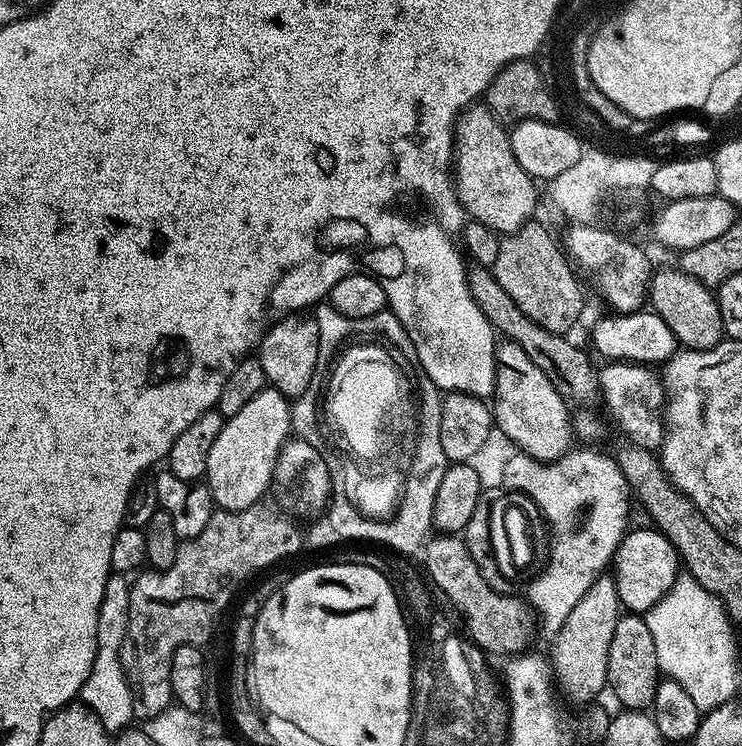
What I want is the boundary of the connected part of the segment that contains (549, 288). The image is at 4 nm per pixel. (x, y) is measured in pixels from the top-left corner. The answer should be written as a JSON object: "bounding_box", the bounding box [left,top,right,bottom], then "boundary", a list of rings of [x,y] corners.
{"bounding_box":[492,218,584,334],"boundary":[[[533,218],[525,222],[518,231],[509,232],[501,239],[498,262],[494,262],[492,272],[498,286],[518,302],[522,314],[538,322],[538,326],[546,326],[546,330],[568,334],[584,312],[584,292],[572,273],[573,261],[566,255],[561,241],[559,244],[551,230],[538,220]]]}

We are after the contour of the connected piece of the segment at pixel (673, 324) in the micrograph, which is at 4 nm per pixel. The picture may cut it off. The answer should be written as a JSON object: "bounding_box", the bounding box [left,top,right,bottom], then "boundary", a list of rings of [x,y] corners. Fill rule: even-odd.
{"bounding_box":[650,267,725,352],"boundary":[[[679,267],[664,268],[653,271],[650,285],[650,308],[657,312],[670,326],[670,330],[676,338],[677,345],[685,349],[697,352],[698,350],[710,350],[718,346],[725,339],[722,326],[722,310],[718,310],[716,293],[702,282],[698,282],[690,274],[681,272]]]}

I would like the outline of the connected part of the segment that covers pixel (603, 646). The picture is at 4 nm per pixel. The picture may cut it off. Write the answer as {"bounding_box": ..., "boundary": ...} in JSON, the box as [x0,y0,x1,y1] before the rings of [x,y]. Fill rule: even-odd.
{"bounding_box":[550,574,622,705],"boundary":[[[608,574],[600,576],[595,580],[593,586],[582,596],[578,605],[570,612],[566,622],[563,623],[553,637],[554,646],[552,656],[550,655],[550,667],[553,671],[553,679],[557,689],[572,704],[591,705],[593,700],[602,690],[607,687],[608,664],[611,639],[614,636],[614,629],[622,615],[622,605],[617,594],[615,579]]]}

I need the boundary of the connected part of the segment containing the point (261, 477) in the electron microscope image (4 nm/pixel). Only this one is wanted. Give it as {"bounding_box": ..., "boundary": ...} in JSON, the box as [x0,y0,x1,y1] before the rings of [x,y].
{"bounding_box":[204,386,292,512],"boundary":[[[266,386],[258,394],[254,394],[254,398],[250,398],[250,402],[246,402],[246,406],[238,410],[238,414],[227,417],[222,426],[222,434],[218,434],[214,447],[210,449],[210,458],[206,458],[204,476],[212,495],[213,505],[226,512],[237,512],[261,503],[265,499],[264,491],[270,486],[273,487],[276,459],[280,448],[290,438],[292,431],[292,409],[289,397],[283,396],[277,388],[271,386]]]}

